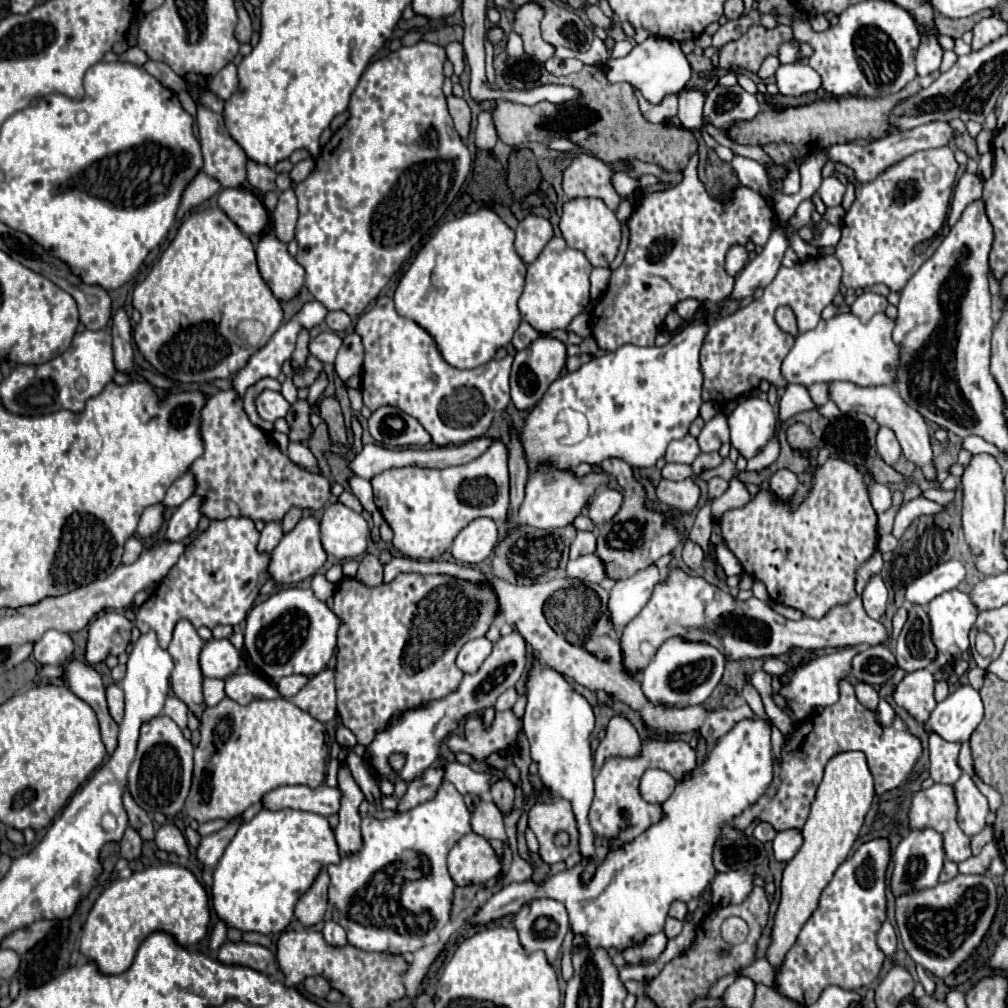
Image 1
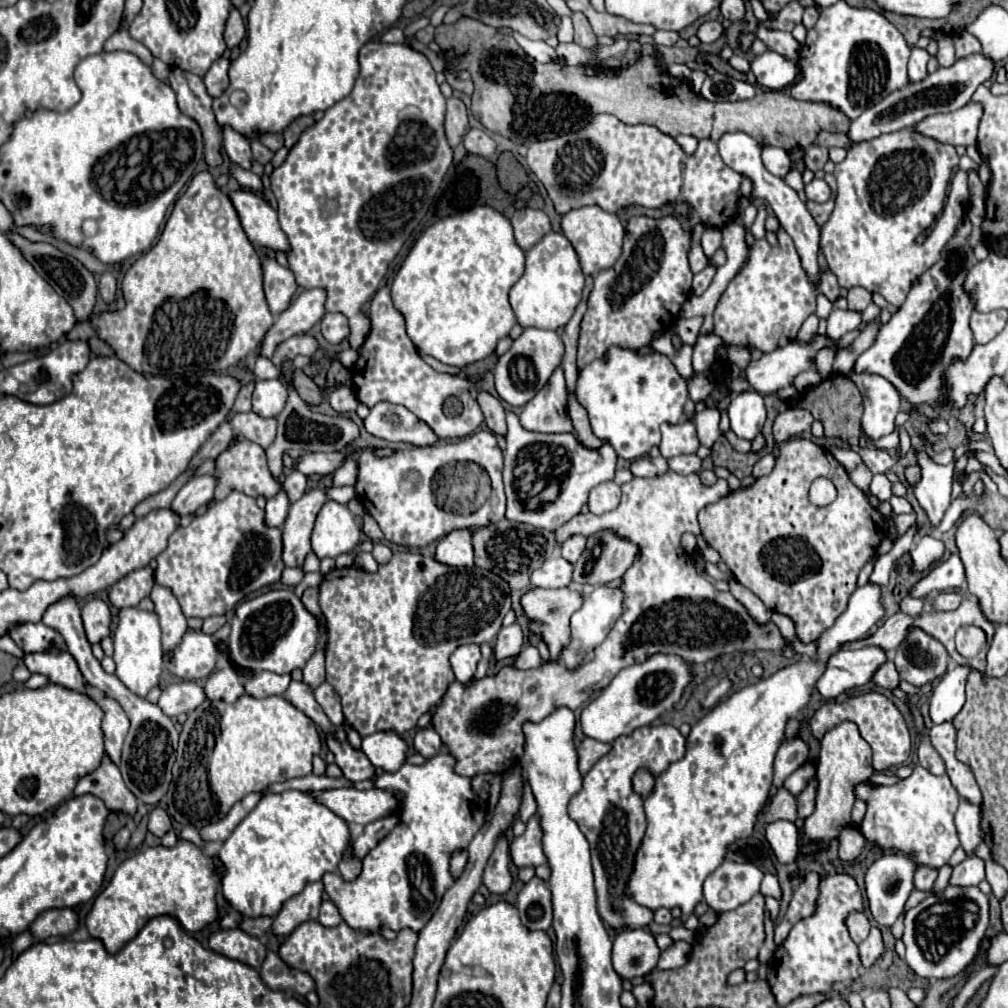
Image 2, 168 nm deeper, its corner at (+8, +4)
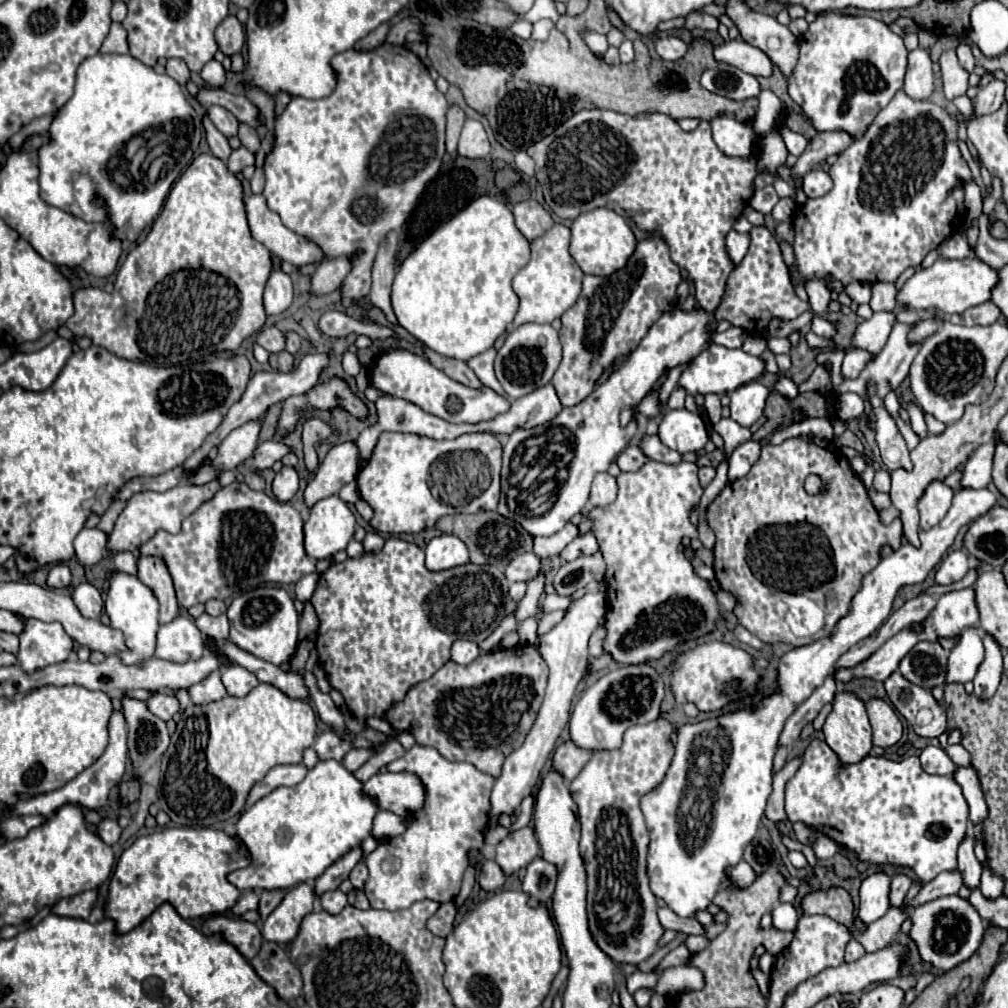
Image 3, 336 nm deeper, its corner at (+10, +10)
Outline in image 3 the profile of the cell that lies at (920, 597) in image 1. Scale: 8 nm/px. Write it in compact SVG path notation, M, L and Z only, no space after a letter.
M955 550L955 552L949 552L939 568L937 568L937 574L935 574L935 582L941 584L941 586L947 586L947 584L953 584L953 582L959 582L969 570L969 556L963 552L963 550Z

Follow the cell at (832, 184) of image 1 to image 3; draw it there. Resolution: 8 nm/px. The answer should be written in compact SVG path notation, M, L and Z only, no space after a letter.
M811 170L803 178L801 188L809 198L819 198L819 196L825 196L833 188L833 182L831 182L831 176L825 170Z

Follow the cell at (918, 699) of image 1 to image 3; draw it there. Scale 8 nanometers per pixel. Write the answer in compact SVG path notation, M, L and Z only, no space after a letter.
M927 746L919 754L921 758L921 768L927 774L953 774L957 766L951 762L949 756L945 756L945 750L939 746Z

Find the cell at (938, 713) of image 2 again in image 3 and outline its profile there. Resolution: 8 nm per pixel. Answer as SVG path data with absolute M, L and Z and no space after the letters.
M965 628L959 634L957 644L951 648L949 666L947 666L947 682L969 682L979 664L983 662L983 640L979 628Z

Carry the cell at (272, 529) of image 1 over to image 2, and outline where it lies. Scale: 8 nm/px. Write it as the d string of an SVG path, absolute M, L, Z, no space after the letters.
M281 490L275 498L267 500L267 506L265 506L265 524L269 528L279 528L285 522L287 512L289 512L289 502L287 502L285 492Z

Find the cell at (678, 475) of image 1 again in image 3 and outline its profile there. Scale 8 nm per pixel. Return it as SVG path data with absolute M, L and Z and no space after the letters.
M627 446L619 456L617 456L617 464L621 468L621 472L635 472L639 470L649 458L639 450L639 446Z

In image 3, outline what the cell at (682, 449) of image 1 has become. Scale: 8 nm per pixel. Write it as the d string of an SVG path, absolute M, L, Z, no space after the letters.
M685 408L681 410L667 410L665 418L659 426L659 438L671 450L679 454L685 452L699 452L707 444L707 428L699 414L693 414Z

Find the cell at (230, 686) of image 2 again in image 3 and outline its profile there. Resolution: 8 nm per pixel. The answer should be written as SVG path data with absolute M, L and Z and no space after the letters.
M215 670L203 682L199 682L199 684L195 684L195 686L189 688L189 696L191 696L193 704L197 704L197 706L203 706L203 704L221 700L225 694L227 692L225 692L225 686L221 682L221 672L219 670Z

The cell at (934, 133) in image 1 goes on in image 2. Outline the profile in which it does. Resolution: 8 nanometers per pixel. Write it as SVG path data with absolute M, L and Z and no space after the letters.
M971 102L957 112L927 116L919 124L915 124L913 130L919 132L921 136L939 140L943 144L969 146L977 142L977 124L981 114L983 114L981 104Z

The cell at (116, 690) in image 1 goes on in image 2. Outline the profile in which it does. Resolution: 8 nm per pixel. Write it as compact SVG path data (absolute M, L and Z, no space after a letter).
M103 696L99 700L99 706L103 708L103 738L105 738L105 752L111 756L111 760L117 764L121 758L121 746L129 730L129 720L121 708L121 704L111 698Z

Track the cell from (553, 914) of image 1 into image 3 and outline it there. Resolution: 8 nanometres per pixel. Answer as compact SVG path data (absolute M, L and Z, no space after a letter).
M537 856L529 866L523 880L523 890L531 896L531 902L547 902L555 890L557 882L557 868L551 862L545 862Z

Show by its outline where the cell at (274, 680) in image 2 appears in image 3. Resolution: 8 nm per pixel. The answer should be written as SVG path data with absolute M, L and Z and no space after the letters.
M227 666L221 672L221 682L225 682L227 694L235 696L235 698L247 696L259 684L257 678L249 670L245 670L241 666Z

